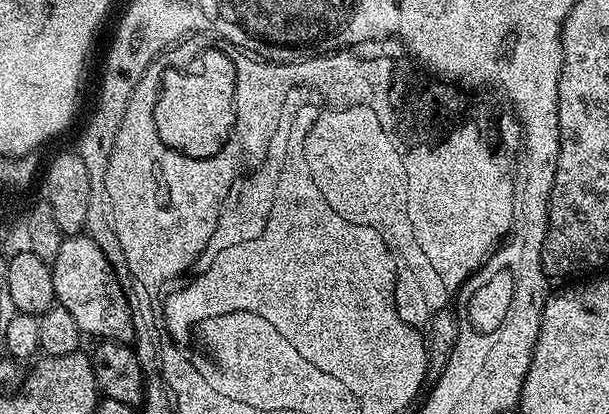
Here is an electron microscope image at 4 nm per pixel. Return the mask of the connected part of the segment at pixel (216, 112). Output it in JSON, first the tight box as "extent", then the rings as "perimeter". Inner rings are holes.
{"extent":[153,35,232,156],"perimeter":[[[198,35],[176,45],[172,65],[164,73],[160,87],[156,89],[153,130],[162,145],[173,147],[178,153],[200,151],[202,156],[216,155],[224,135],[230,135],[232,128],[232,55],[212,41],[202,41]],[[188,95],[192,95],[188,99]],[[188,115],[196,119],[200,131],[208,131],[209,139],[192,139],[188,142]]]}

